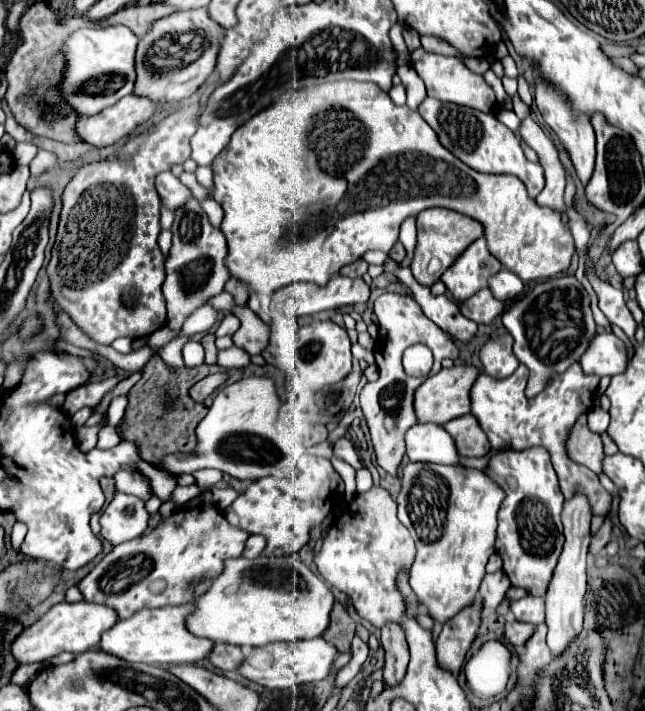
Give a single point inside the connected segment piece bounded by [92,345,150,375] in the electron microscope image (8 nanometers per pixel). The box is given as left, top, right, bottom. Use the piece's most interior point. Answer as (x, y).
(132, 363)

